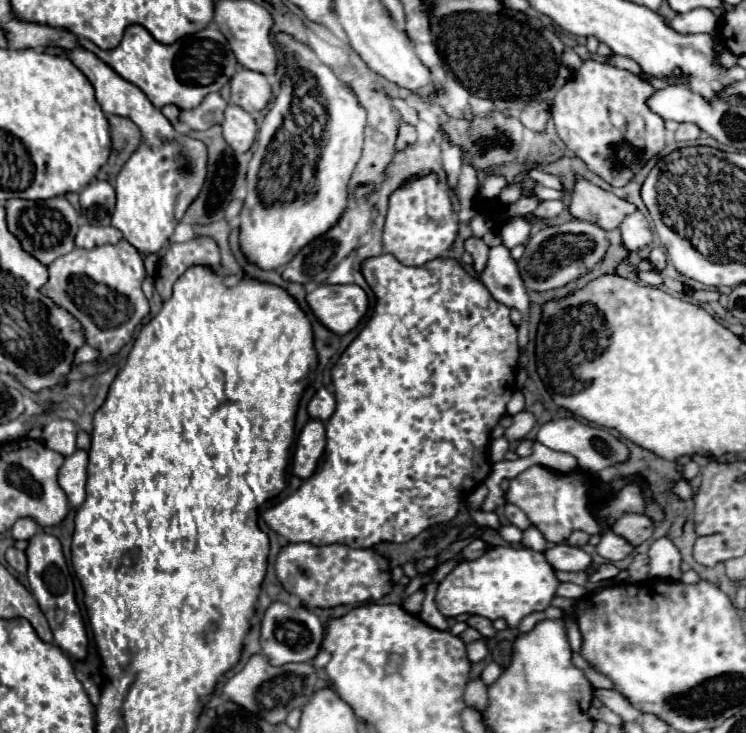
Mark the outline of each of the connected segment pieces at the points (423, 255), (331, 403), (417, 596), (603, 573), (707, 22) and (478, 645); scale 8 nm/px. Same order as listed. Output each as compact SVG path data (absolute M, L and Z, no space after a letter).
M436 175L414 179L392 193L382 243L384 251L394 255L400 263L422 267L424 263L442 257L454 243L456 233L458 219L452 213L450 195L438 187Z
M320 389L308 403L308 413L312 419L328 421L334 411L336 411L336 397L328 389Z
M422 587L422 589L418 589L416 593L412 593L406 601L404 601L404 609L406 611L410 611L410 613L418 613L420 611L420 607L422 607L422 601L424 601L424 593L426 593L426 589Z
M604 565L604 567L600 567L600 571L594 571L590 575L590 581L610 581L616 575L618 575L618 569L614 565Z
M694 9L688 13L678 13L668 25L676 33L712 33L716 27L716 15L710 9Z
M482 639L468 643L468 645L466 645L466 651L468 651L468 659L470 659L470 661L482 661L482 659L486 657L486 653L488 653L486 643L484 643Z

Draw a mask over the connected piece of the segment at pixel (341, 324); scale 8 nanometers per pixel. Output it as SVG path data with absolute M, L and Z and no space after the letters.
M322 285L306 295L314 315L336 335L352 331L368 313L368 295L358 285Z

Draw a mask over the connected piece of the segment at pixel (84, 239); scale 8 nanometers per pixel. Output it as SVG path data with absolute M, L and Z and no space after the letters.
M82 225L76 233L76 247L92 249L96 245L106 243L118 243L122 239L122 233L114 227L98 227L98 225Z

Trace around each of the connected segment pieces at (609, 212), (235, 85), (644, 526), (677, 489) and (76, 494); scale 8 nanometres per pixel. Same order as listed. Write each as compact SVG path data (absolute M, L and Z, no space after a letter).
M576 175L574 189L570 193L568 211L574 219L590 221L610 231L610 229L616 229L626 215L634 213L636 205L616 197L610 191L600 189L598 185L590 183L582 175Z
M240 67L230 79L230 103L246 111L262 111L272 95L266 75Z
M624 513L614 521L612 531L624 537L632 547L638 547L652 537L654 523L642 513Z
M678 479L676 481L676 485L672 487L672 495L676 495L678 499L682 499L682 501L686 501L686 499L692 499L694 497L694 491L692 491L692 485L690 485L690 481L688 479Z
M78 449L74 455L70 455L60 473L58 483L68 495L68 501L72 507L80 507L86 497L86 469L88 469L88 453Z

